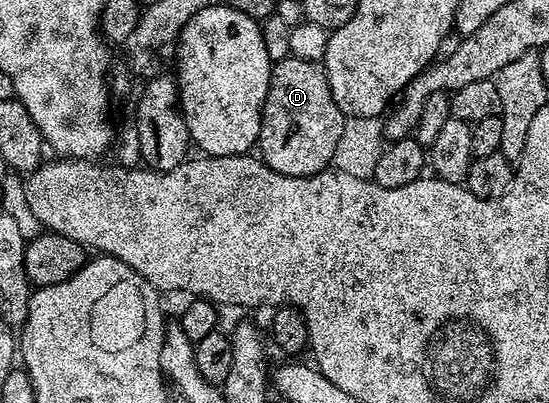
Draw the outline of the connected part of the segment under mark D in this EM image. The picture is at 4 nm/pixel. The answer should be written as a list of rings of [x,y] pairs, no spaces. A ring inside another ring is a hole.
[[[286,57],[270,71],[257,152],[261,161],[272,167],[272,171],[280,171],[280,175],[311,177],[331,164],[346,118],[340,107],[336,107],[336,99],[332,99],[325,64]]]

